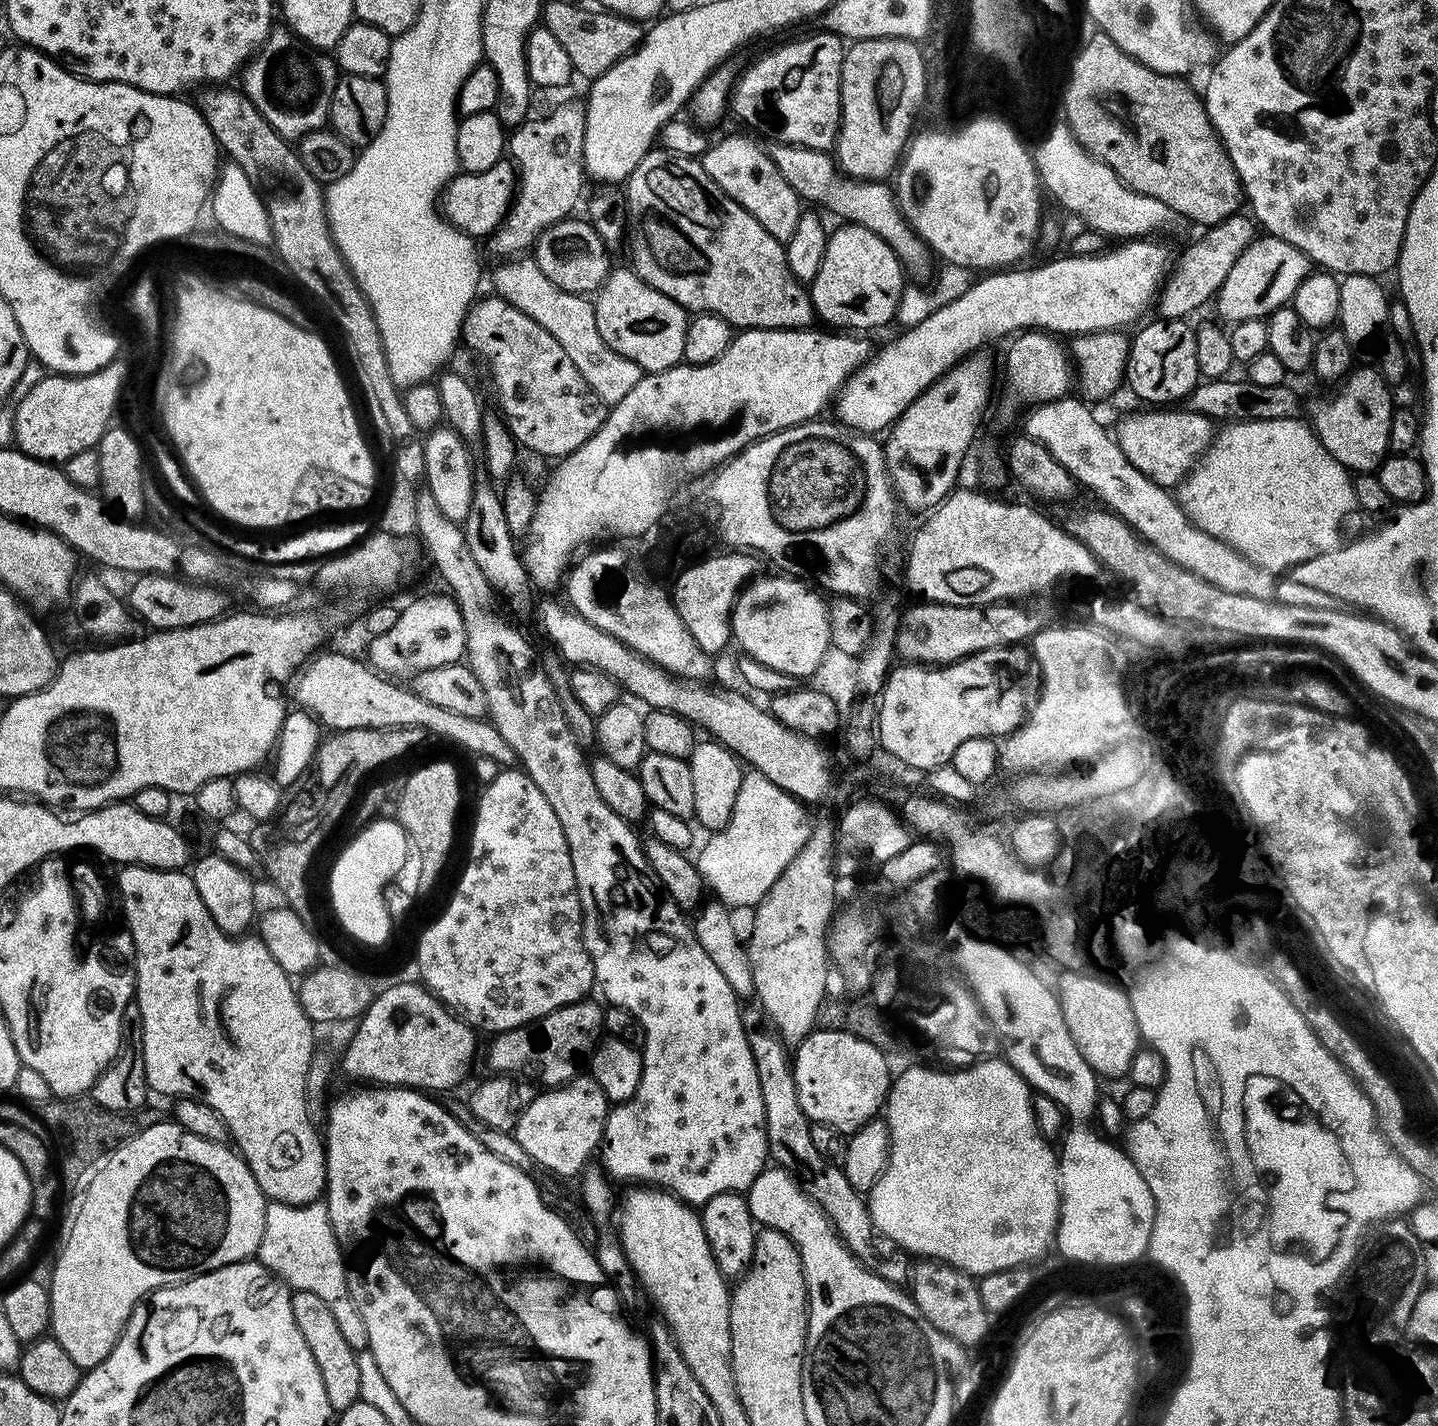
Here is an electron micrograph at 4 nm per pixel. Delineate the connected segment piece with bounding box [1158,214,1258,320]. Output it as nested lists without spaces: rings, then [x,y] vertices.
[[[1237,214],[1226,218],[1220,224],[1211,225],[1205,231],[1208,233],[1197,244],[1190,245],[1177,260],[1175,257],[1174,263],[1171,265],[1170,271],[1165,275],[1162,287],[1158,292],[1159,315],[1163,319],[1182,320],[1191,317],[1190,314],[1195,308],[1202,307],[1208,299],[1211,301],[1217,295],[1217,292],[1226,280],[1227,274],[1230,272],[1230,268],[1234,266],[1234,262],[1238,262],[1238,254],[1242,254],[1242,250],[1246,250],[1246,246],[1250,246],[1250,242],[1256,239],[1258,235],[1257,225],[1247,215],[1245,216],[1244,214]]]

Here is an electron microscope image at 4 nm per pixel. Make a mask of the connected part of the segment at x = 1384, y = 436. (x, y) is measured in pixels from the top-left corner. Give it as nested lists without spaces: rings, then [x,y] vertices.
[[[1353,367],[1348,375],[1335,385],[1333,396],[1324,396],[1312,404],[1310,427],[1332,457],[1352,474],[1372,474],[1379,469],[1384,457],[1389,455],[1390,422],[1394,411],[1392,404],[1393,389],[1381,378],[1375,367]]]

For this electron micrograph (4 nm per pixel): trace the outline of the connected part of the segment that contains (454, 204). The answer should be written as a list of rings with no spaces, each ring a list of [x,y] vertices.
[[[507,159],[495,163],[490,170],[459,173],[449,181],[440,196],[440,208],[453,227],[473,238],[487,237],[503,223],[511,208],[518,188],[518,173],[515,165]]]

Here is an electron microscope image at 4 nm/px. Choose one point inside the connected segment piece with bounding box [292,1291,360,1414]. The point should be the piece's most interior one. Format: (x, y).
(337, 1360)

